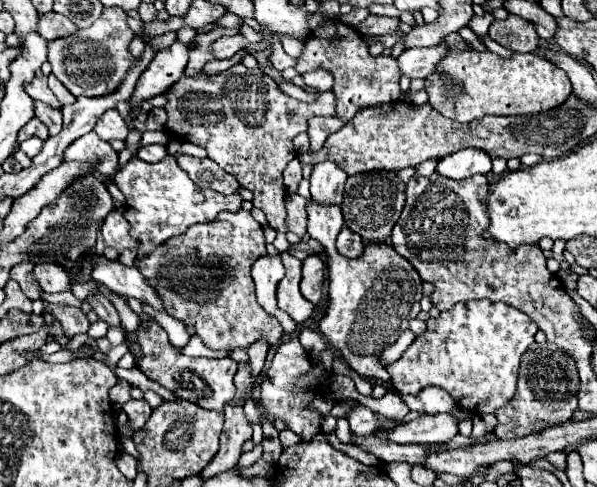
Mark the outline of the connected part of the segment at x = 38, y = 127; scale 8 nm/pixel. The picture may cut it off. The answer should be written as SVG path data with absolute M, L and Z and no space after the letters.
M34 117L30 123L26 123L26 125L22 127L22 131L20 131L18 139L20 139L20 141L24 141L24 139L28 139L28 137L32 137L32 135L36 135L36 137L40 137L40 139L48 139L46 125L44 125L40 119L36 119L36 117Z

